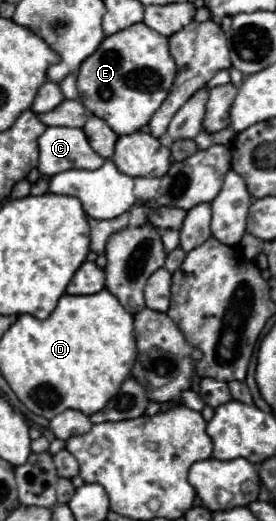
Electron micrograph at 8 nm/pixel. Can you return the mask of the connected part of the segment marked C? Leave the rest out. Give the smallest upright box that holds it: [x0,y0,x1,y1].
[38,128,104,176]

